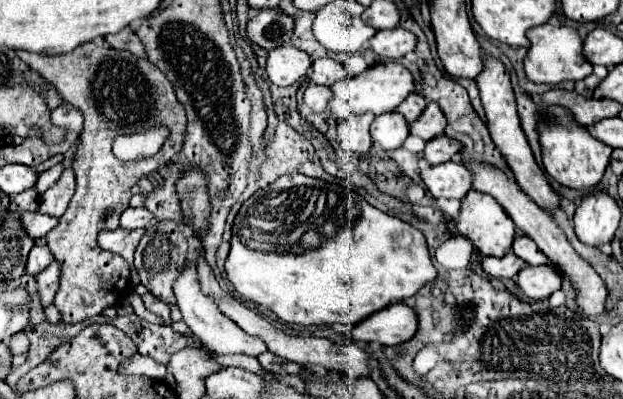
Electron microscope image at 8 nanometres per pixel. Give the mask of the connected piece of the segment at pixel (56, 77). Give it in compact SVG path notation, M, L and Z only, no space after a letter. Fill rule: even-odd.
M83 43L67 55L39 55L29 51L17 51L17 55L51 83L65 103L79 109L85 119L73 159L77 179L75 195L59 225L45 237L47 247L61 265L55 307L61 313L61 321L73 325L99 315L105 307L117 305L119 293L129 289L129 265L121 255L103 251L97 235L101 229L119 227L119 215L127 209L131 199L129 191L137 179L157 173L157 169L163 169L179 153L185 135L185 109L177 101L167 75L157 65L151 65L151 61L135 57L129 51ZM153 127L169 129L169 137L159 153L137 161L121 161L111 153L113 141L119 135L141 133ZM107 209L111 213L105 217Z

